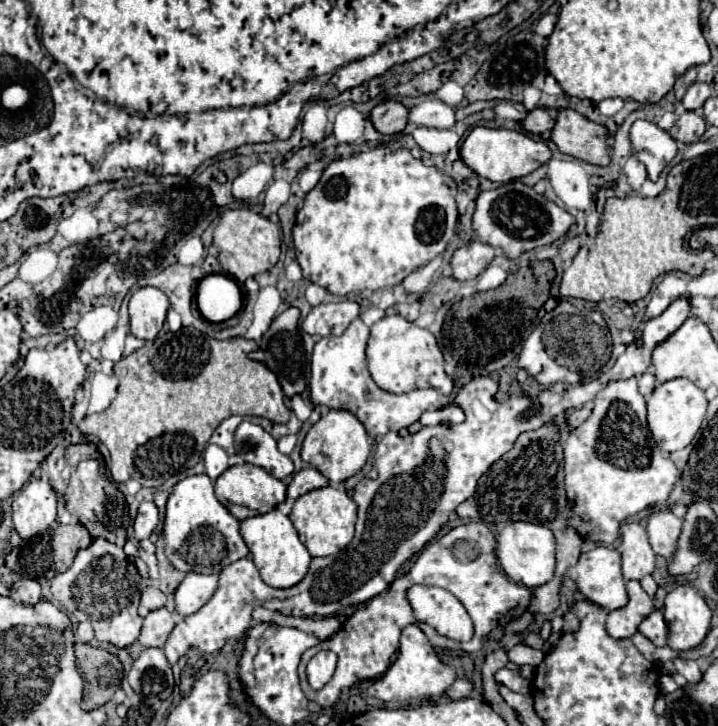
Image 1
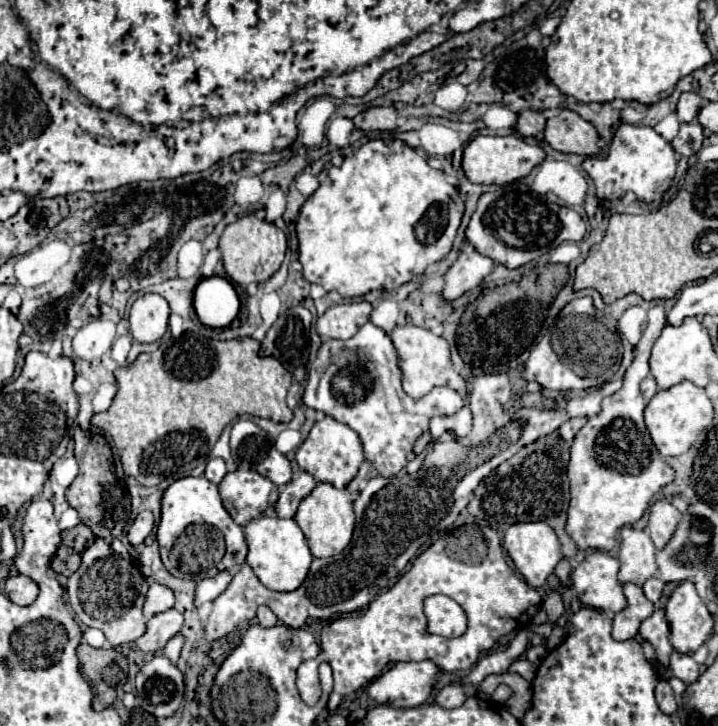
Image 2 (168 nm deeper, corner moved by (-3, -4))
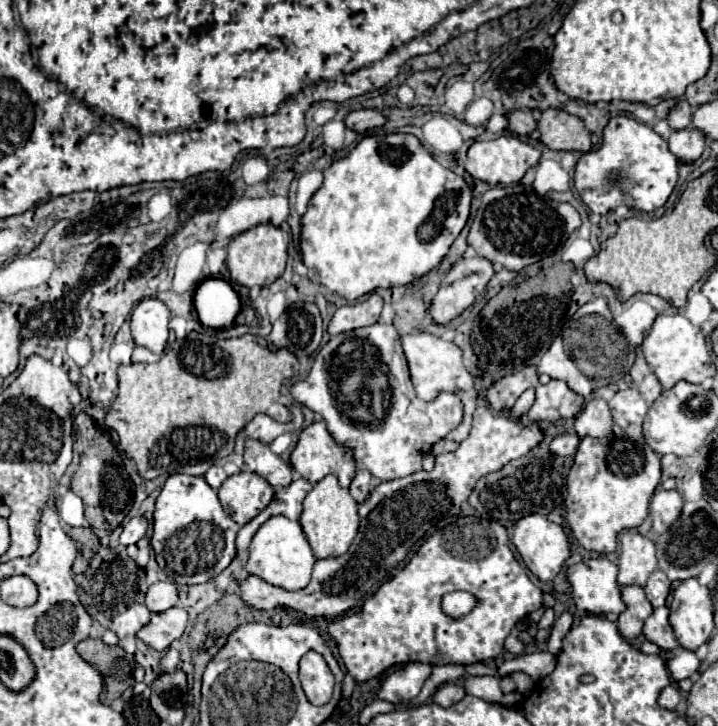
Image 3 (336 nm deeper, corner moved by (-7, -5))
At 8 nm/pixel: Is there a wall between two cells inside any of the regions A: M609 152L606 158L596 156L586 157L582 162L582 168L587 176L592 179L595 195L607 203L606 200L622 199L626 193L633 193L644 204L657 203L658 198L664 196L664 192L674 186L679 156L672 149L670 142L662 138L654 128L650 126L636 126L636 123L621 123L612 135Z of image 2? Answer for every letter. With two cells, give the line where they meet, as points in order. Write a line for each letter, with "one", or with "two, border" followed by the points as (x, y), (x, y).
A: one

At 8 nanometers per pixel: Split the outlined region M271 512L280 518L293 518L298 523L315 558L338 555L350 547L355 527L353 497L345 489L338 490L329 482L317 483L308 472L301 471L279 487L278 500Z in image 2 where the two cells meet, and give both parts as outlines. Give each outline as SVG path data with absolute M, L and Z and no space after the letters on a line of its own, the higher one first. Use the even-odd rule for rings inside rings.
M301 471L290 482L283 485L283 487L279 487L278 500L274 503L272 514L280 518L294 519L300 501L314 490L316 484L314 477L308 472Z
M329 482L317 483L314 490L300 501L294 520L302 529L312 556L328 558L341 554L344 549L350 547L353 539L355 527L353 497L345 489L338 490Z

